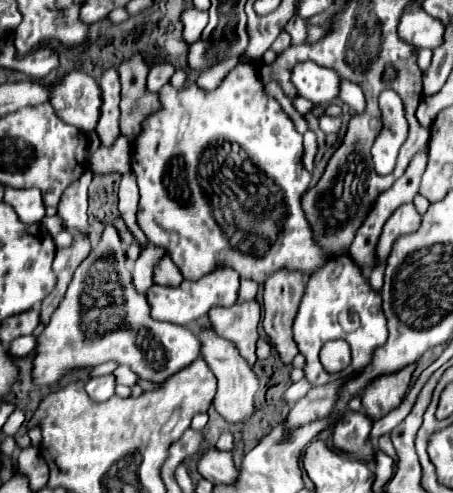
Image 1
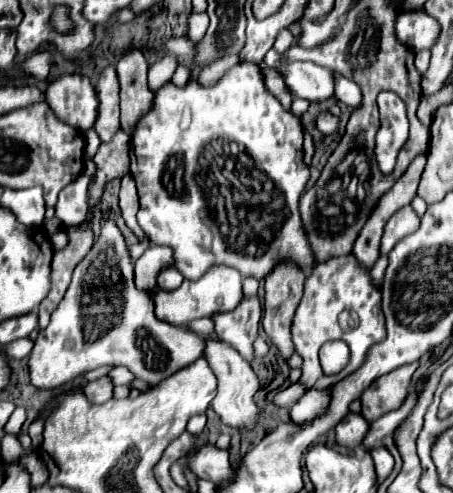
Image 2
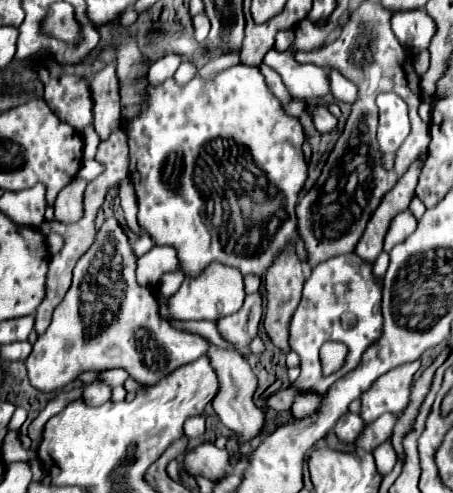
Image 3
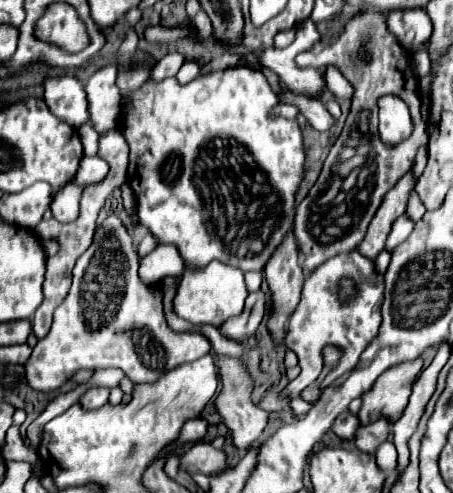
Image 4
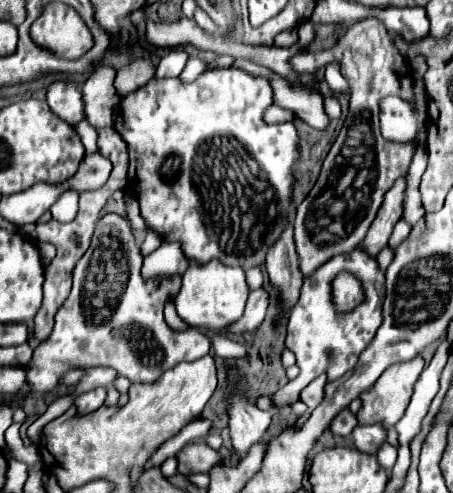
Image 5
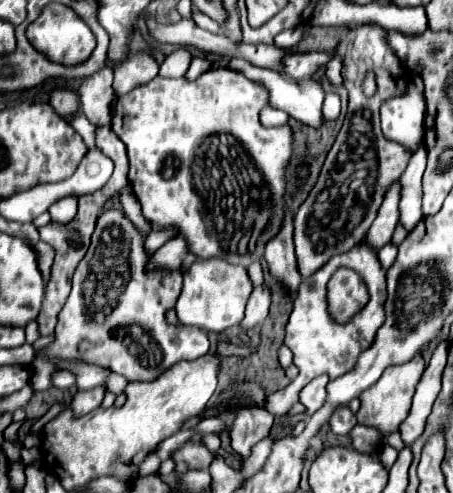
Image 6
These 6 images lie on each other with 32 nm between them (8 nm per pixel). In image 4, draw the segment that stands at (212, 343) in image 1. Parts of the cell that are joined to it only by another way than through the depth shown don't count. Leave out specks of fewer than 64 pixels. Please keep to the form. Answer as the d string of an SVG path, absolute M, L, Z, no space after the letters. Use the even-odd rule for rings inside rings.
M216 356L216 364L220 368L220 376L222 376L222 382L224 382L224 388L222 388L222 394L218 396L216 400L216 406L230 430L230 436L232 436L232 442L234 446L240 450L240 452L246 452L252 442L256 442L260 438L260 434L264 432L264 428L268 426L268 420L270 420L270 414L260 410L258 406L252 404L250 400L250 392L252 392L252 378L248 374L248 384L244 384L242 380L242 370L246 372L246 366L238 360L238 358L228 358L228 356Z

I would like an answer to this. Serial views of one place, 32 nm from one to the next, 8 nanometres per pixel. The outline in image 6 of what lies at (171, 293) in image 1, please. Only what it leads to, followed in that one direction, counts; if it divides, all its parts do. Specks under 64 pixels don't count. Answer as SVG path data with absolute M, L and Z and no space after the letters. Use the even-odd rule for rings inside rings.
M198 258L184 274L184 288L178 298L178 320L188 326L198 326L206 332L224 332L234 328L244 318L244 308L252 292L252 280L246 268L230 264L222 258Z

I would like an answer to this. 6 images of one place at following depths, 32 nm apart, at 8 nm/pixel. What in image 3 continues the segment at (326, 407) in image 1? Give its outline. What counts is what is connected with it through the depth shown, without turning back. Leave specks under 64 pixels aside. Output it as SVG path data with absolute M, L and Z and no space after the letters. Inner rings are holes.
M300 394L292 404L291 414L294 418L304 418L318 408L318 402L320 402L320 394L308 394L308 396Z

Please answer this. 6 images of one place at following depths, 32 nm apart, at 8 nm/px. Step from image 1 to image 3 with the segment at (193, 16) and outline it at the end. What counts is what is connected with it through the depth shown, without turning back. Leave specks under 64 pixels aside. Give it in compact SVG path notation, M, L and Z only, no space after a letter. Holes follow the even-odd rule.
M202 12L202 14L198 14L198 16L194 16L192 18L192 26L194 26L194 38L198 40L198 42L204 42L204 38L208 36L208 32L210 32L210 20L208 20L208 16Z

